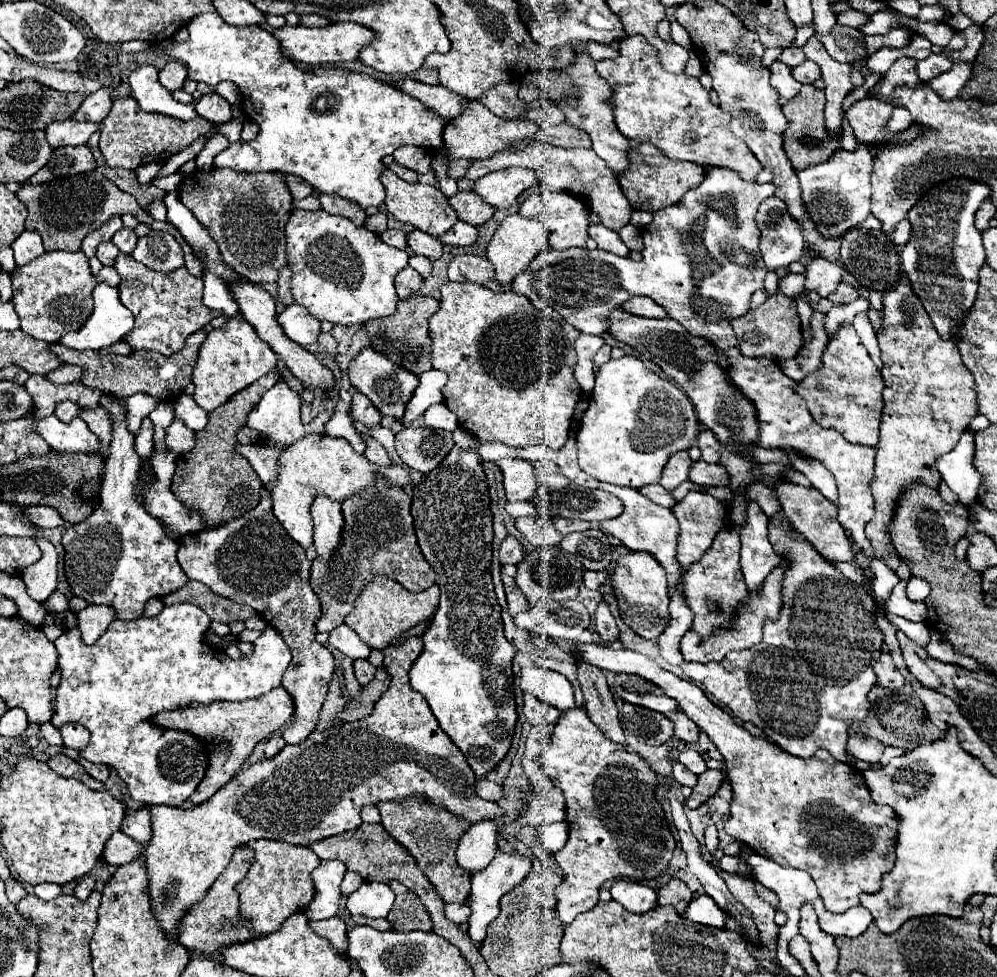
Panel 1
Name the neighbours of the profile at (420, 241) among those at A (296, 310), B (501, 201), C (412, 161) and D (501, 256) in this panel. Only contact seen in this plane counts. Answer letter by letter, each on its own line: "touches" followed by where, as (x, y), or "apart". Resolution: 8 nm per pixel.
A: apart
B: apart
C: apart
D: apart

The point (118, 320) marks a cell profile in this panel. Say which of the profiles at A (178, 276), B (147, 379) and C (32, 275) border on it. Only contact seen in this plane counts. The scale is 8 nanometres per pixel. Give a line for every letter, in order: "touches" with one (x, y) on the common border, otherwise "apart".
A: touches (127, 309)
B: touches (76, 349)
C: touches (87, 318)

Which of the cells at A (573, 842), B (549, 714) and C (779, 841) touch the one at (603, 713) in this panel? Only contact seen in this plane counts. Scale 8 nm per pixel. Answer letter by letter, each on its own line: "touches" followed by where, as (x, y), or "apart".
A: touches (601, 729)
B: apart
C: touches (590, 663)

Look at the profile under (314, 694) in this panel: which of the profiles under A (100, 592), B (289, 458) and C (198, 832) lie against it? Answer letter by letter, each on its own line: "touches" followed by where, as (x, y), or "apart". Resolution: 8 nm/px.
A: touches (179, 562)
B: touches (272, 505)
C: touches (301, 741)

